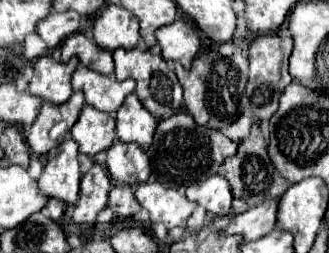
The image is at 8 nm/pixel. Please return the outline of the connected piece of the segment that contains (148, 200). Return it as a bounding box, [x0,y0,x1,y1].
[135,182,197,230]

